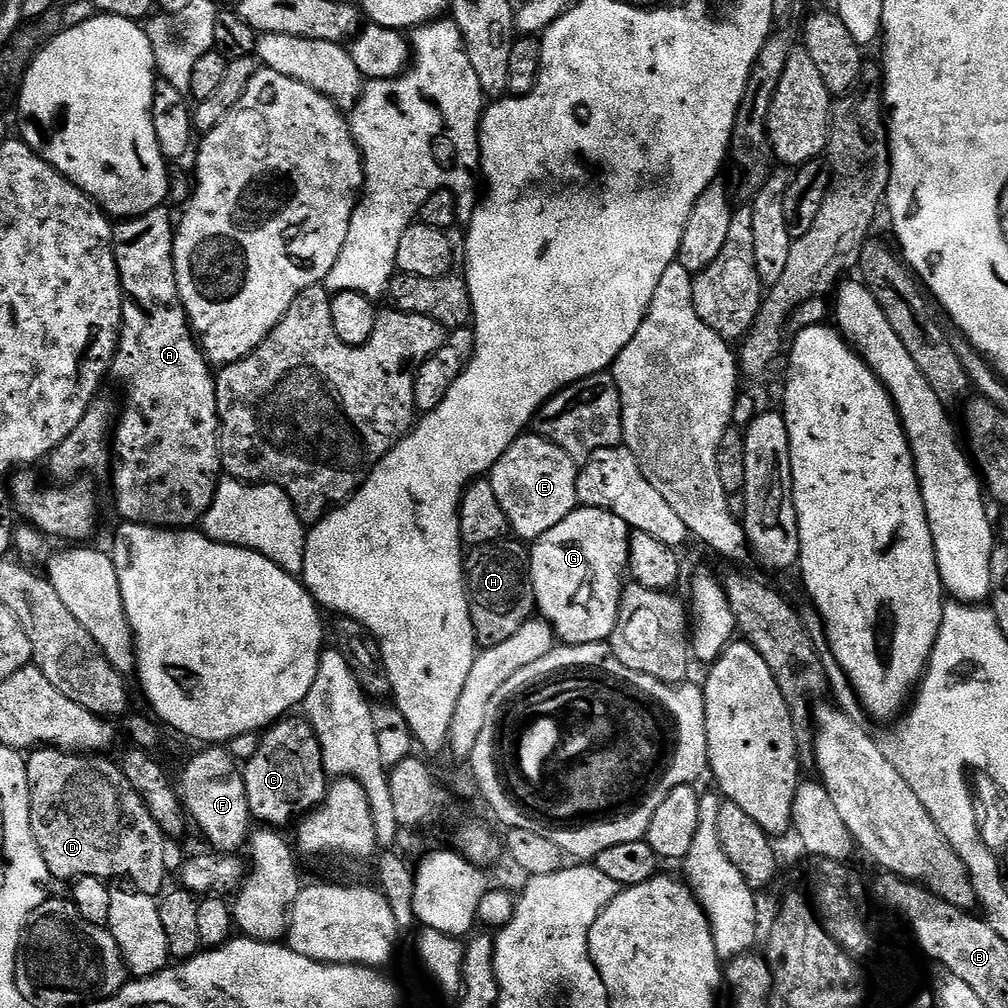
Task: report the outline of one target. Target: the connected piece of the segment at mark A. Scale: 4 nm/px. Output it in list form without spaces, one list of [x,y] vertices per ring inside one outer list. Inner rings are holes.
[[[161,206],[141,216],[121,219],[112,229],[112,254],[120,275],[124,305],[110,376],[124,387],[124,404],[122,400],[114,424],[110,473],[121,521],[188,530],[203,521],[222,476],[220,419],[216,413],[216,376],[211,372],[210,361],[193,333],[178,294],[172,261],[176,241],[174,216],[172,220],[166,209]]]

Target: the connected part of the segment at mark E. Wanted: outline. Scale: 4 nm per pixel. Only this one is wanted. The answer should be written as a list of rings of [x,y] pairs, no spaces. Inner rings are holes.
[[[535,434],[519,436],[504,451],[502,458],[498,458],[490,473],[494,498],[498,498],[498,506],[502,506],[509,529],[513,533],[516,531],[515,535],[524,542],[535,542],[539,536],[546,534],[546,530],[554,530],[562,518],[577,508],[579,477],[576,459]]]

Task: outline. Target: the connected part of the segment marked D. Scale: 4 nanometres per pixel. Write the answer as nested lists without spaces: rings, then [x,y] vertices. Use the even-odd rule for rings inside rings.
[[[41,746],[27,757],[30,822],[38,850],[42,850],[42,858],[46,858],[46,866],[57,881],[75,882],[82,876],[93,876],[109,882],[120,880],[116,882],[127,882],[142,894],[159,897],[165,891],[164,875],[168,872],[164,831],[158,822],[154,822],[138,790],[130,786],[130,778],[126,778],[124,769],[119,763],[112,761],[111,764],[108,758],[104,754],[64,752],[51,746]]]

